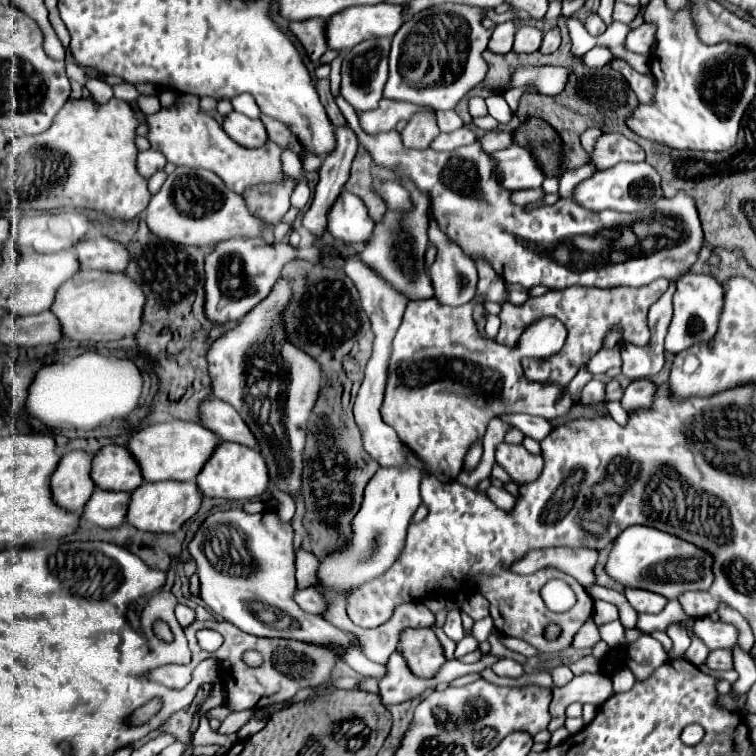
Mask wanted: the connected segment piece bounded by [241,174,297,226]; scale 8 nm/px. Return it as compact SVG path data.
M285 174L281 184L259 184L257 188L249 188L249 192L243 192L241 196L249 212L261 216L265 224L275 226L283 220L283 216L291 208L289 198L295 188L297 188L297 180Z

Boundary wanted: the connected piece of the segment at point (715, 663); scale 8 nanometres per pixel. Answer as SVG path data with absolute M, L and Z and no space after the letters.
M731 650L711 652L709 658L705 660L705 664L713 670L733 670L733 654L731 654Z

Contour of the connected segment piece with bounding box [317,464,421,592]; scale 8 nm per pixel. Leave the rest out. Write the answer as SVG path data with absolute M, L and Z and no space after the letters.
M397 466L397 468L379 468L365 488L365 498L361 510L353 518L353 540L341 550L329 554L317 570L317 576L323 584L335 590L355 590L359 584L371 582L381 576L401 554L405 544L407 526L421 504L419 494L421 472L415 466Z

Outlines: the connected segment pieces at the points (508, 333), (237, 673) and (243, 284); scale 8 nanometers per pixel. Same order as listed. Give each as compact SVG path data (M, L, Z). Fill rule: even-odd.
M659 278L647 286L641 288L589 288L589 286L569 286L565 290L553 290L547 292L539 298L529 298L525 304L515 306L511 302L505 302L501 312L499 312L499 320L501 320L501 328L497 334L497 342L505 344L509 348L515 348L519 336L523 334L523 328L529 326L531 322L535 322L535 318L543 318L543 316L555 316L559 318L565 328L567 328L567 340L565 346L561 348L559 354L547 358L547 360L521 360L523 372L529 380L551 380L555 384L563 384L567 386L571 382L571 378L575 376L575 372L579 370L579 366L583 362L587 362L587 354L595 354L597 350L601 350L603 344L603 336L617 324L621 324L623 334L625 334L625 342L637 344L637 346L645 346L649 344L649 328L647 328L647 310L651 304L655 304L661 294L669 288L669 282L665 278Z
M195 620L189 628L185 628L185 636L189 640L189 648L191 648L192 659L188 666L194 668L209 657L217 658L221 662L223 668L223 682L227 688L227 706L231 710L249 710L249 708L259 708L259 706L267 706L271 702L271 696L275 696L275 702L283 702L287 698L291 698L295 692L299 692L301 688L307 686L317 686L323 684L331 678L337 654L321 648L321 646L313 646L313 644L303 644L297 640L275 640L275 638L259 638L259 636L251 636L245 634L243 630L239 630L237 626L233 626L231 622L221 622L221 620L207 620L207 622L199 622ZM203 628L211 628L217 630L225 642L221 644L219 650L208 653L199 648L197 644L196 634ZM245 650L257 650L263 654L263 666L259 668L249 668L245 666L245 662L241 660Z
M294 225L293 227L298 227L298 231L301 235L301 242L297 248L293 248L293 246L287 246L287 244L265 244L263 240L249 240L249 238L233 238L233 240L225 240L225 242L219 242L213 250L211 250L211 254L205 258L205 316L207 316L207 320L211 320L213 324L227 324L227 322L235 322L235 320L241 320L255 304L259 304L269 292L271 292L271 288L273 288L273 284L279 280L279 276L281 276L281 270L283 270L283 266L287 264L287 262L291 262L291 260L296 259L306 259L312 263L318 263L322 258L321 249L314 247L313 241L315 240L314 236L308 232L307 230L303 230L298 225Z

